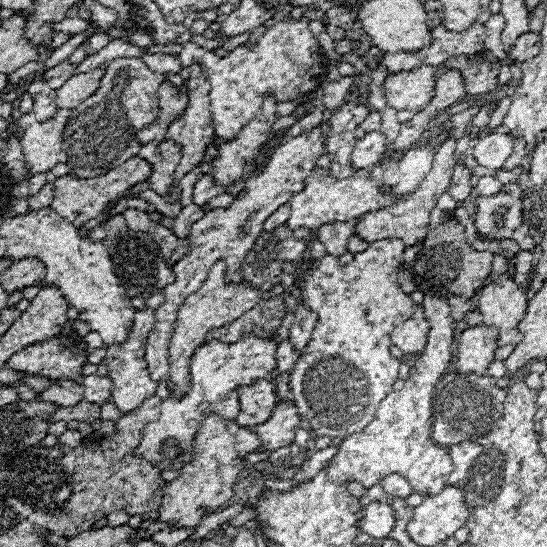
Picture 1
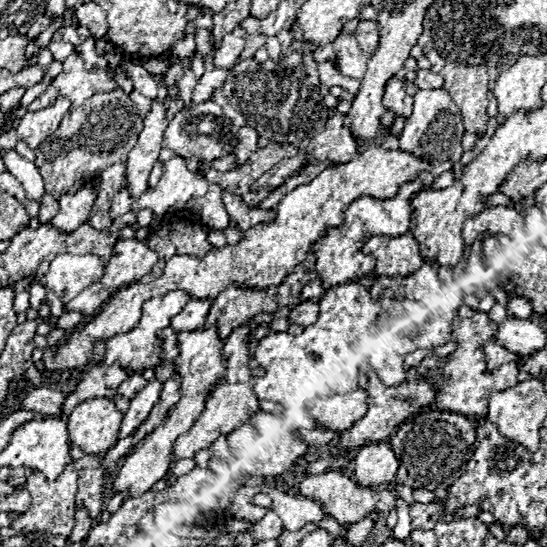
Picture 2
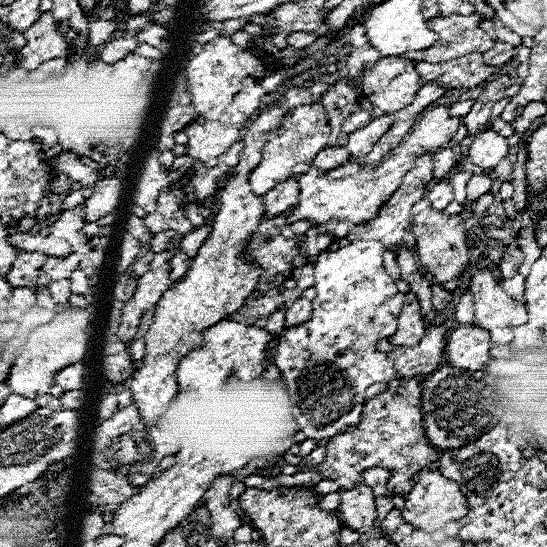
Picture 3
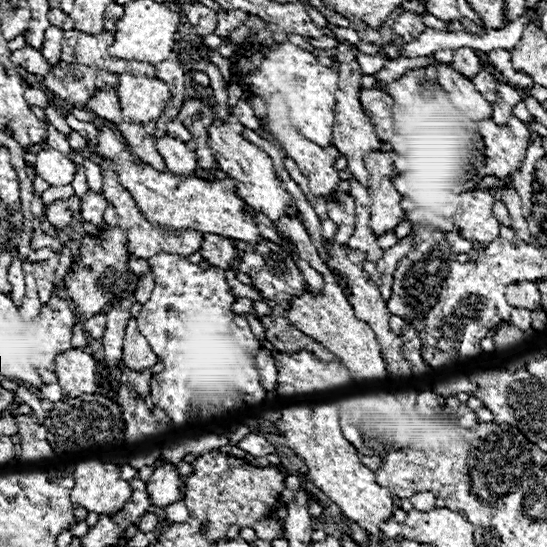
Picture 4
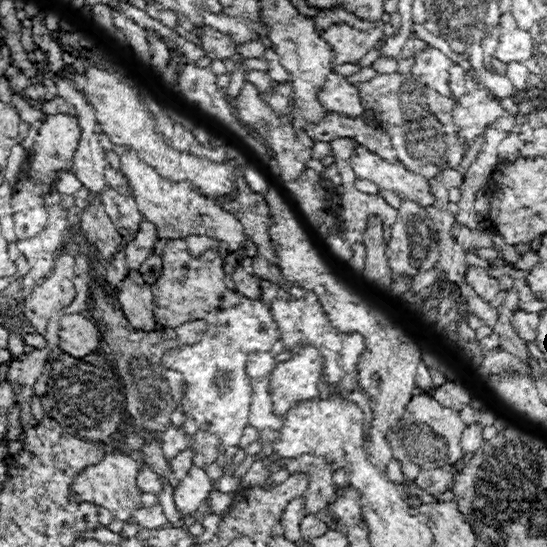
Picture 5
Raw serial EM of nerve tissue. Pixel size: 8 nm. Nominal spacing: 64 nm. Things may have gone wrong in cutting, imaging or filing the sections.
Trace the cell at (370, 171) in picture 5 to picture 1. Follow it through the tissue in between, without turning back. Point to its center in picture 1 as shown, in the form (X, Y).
(76, 201)

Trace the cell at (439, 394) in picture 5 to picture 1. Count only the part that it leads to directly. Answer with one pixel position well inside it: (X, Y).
(84, 412)

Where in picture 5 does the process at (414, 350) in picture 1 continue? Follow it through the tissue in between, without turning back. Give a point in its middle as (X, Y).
(135, 296)

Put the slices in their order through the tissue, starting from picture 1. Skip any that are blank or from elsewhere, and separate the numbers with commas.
1, 4, 3, 2, 5

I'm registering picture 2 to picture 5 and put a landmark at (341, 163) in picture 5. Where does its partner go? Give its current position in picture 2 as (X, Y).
(133, 211)

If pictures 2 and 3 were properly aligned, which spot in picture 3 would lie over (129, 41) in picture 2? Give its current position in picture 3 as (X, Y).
(41, 165)

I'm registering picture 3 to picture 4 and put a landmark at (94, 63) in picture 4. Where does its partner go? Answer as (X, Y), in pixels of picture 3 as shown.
(445, 51)

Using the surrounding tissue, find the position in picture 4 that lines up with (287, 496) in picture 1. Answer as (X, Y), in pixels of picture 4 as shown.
(251, 468)

